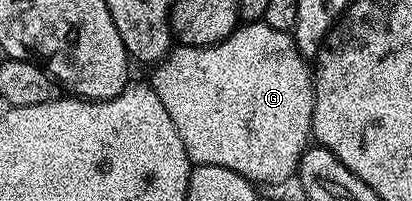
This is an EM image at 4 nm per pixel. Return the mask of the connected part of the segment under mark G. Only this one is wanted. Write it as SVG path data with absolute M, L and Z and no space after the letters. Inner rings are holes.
M264 21L245 23L232 31L222 43L210 47L174 46L169 54L152 68L153 92L163 101L167 113L171 113L171 121L175 121L175 129L179 129L179 138L183 141L183 149L187 149L190 164L219 165L223 169L231 169L255 185L285 185L289 180L285 175L261 175L261 163L257 163L257 155L261 151L249 151L249 147L257 147L257 135L261 131L277 131L281 135L281 127L301 127L297 135L301 135L301 143L310 146L313 130L313 77L311 67L302 56L297 54L297 46L292 34L287 31L271 29ZM213 79L217 79L217 99L213 99ZM221 123L233 123L233 131L225 127L221 131Z

